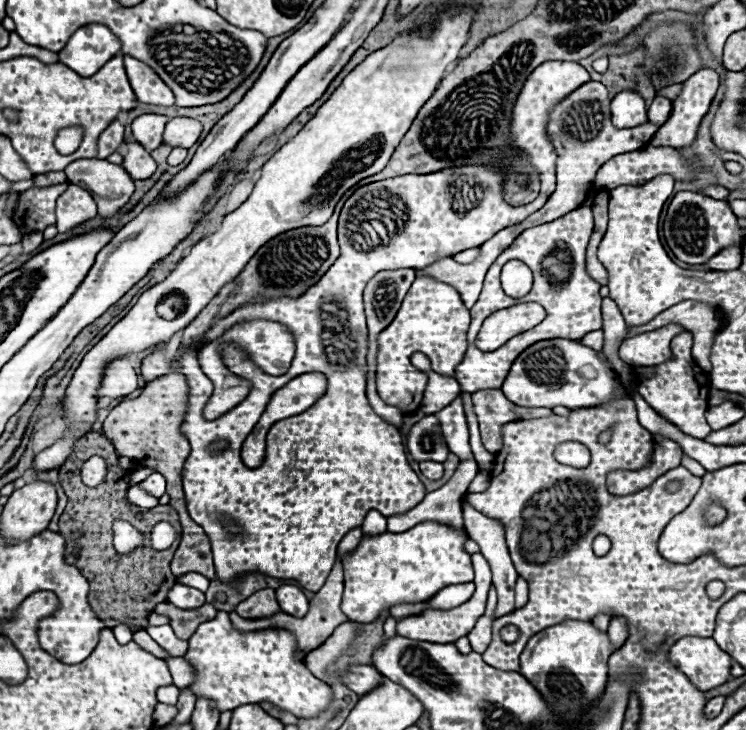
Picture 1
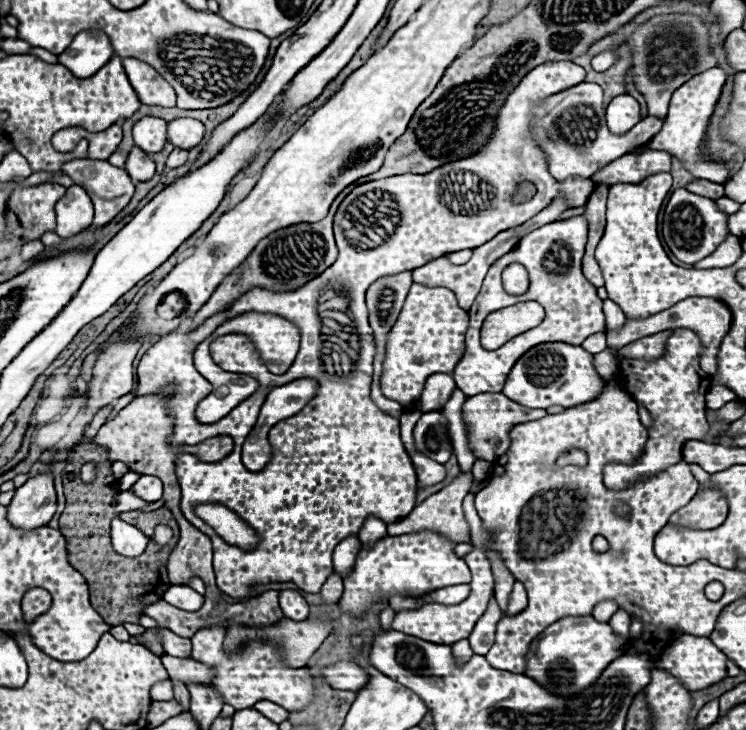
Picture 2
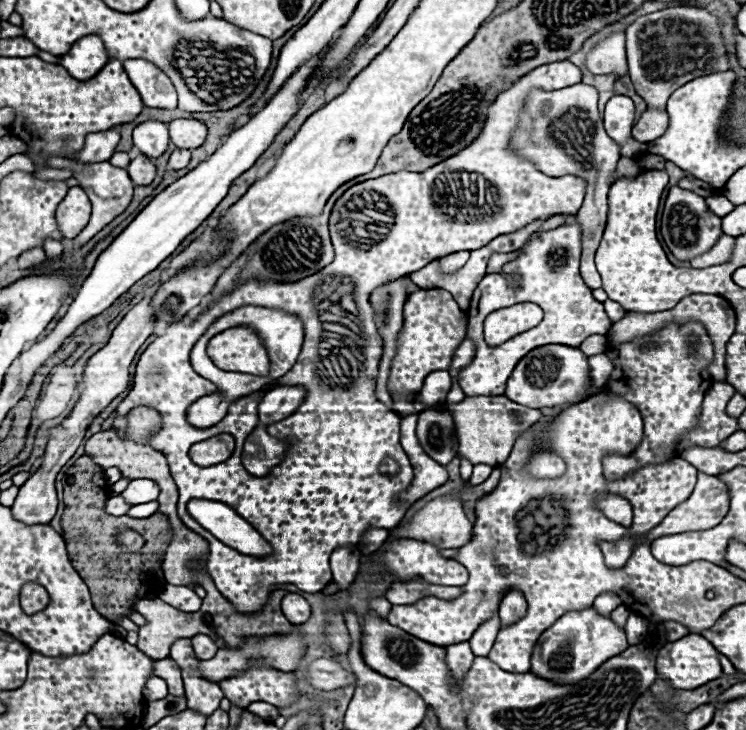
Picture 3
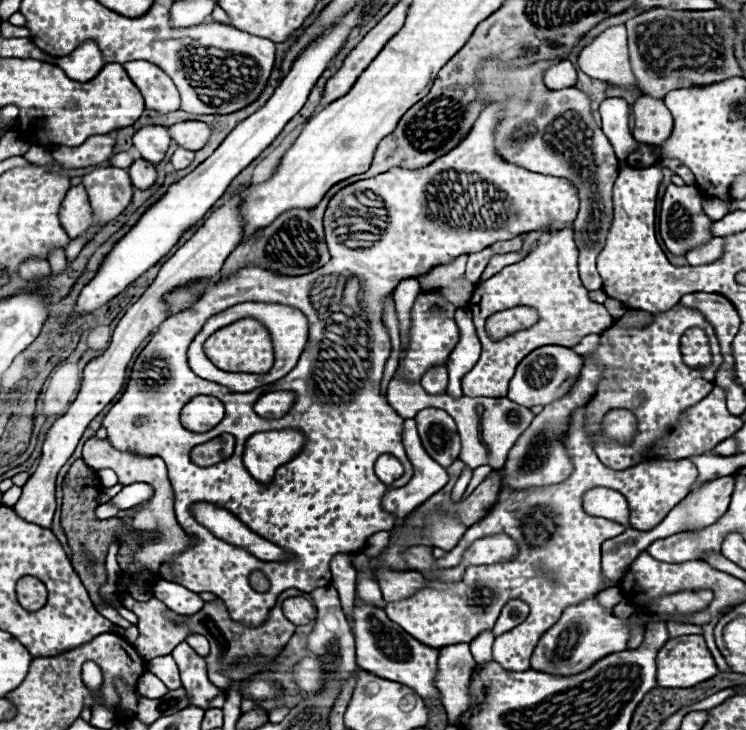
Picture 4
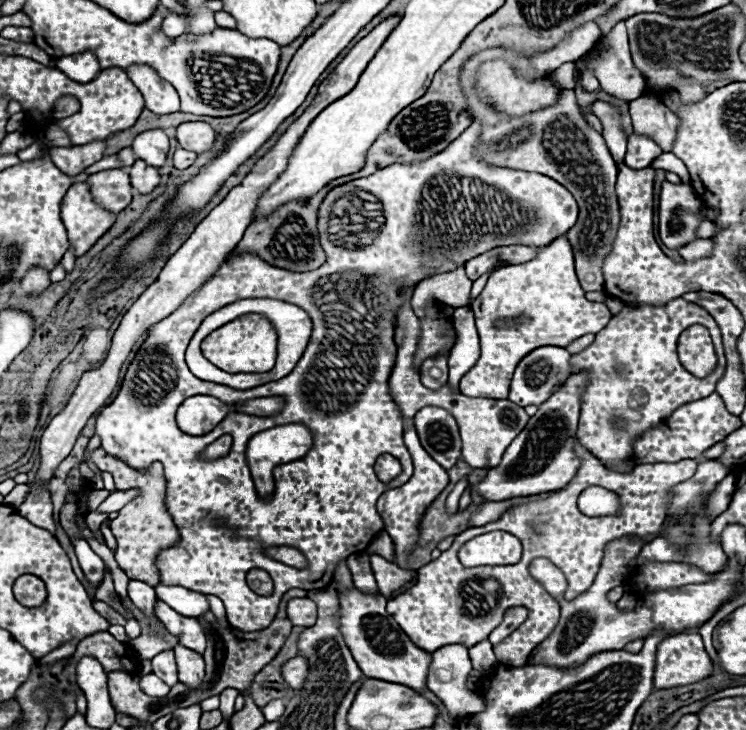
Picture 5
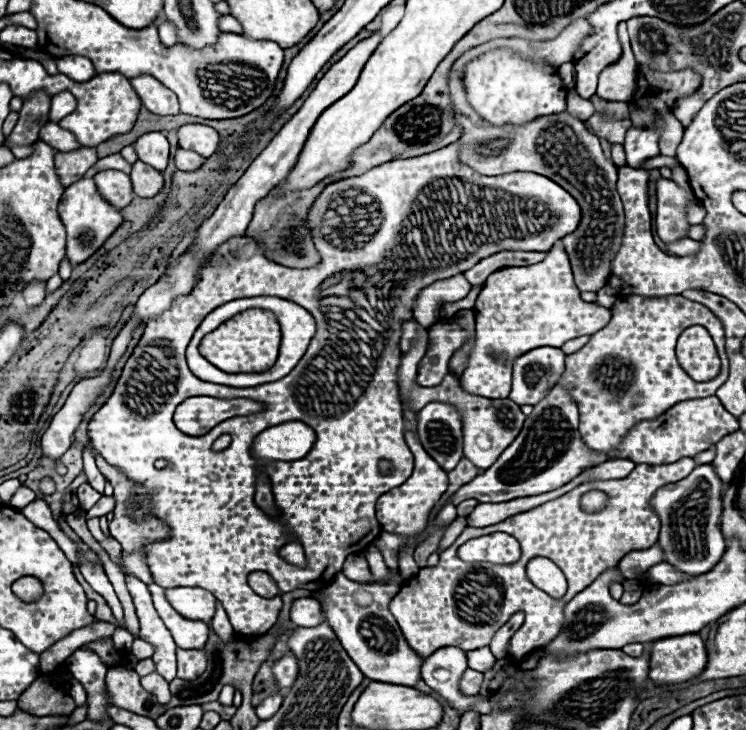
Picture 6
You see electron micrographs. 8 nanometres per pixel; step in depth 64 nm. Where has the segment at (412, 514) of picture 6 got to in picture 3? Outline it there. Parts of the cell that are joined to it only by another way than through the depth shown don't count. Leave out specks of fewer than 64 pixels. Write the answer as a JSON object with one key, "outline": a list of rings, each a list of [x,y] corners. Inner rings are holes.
{"outline":[[[408,414],[408,416],[402,416],[402,424],[400,424],[402,448],[406,450],[412,466],[414,466],[414,482],[402,494],[402,500],[408,506],[448,480],[446,468],[442,464],[438,464],[436,460],[428,458],[424,454],[424,450],[420,448],[418,438],[416,438],[416,420],[418,420],[418,414]]]}

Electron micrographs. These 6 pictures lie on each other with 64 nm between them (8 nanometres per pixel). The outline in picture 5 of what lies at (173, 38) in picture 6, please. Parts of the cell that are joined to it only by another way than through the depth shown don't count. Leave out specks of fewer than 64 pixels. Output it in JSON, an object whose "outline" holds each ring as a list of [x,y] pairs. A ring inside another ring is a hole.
{"outline":[[[168,12],[166,20],[162,22],[162,26],[164,26],[164,32],[166,32],[166,36],[170,36],[170,38],[176,38],[176,36],[180,36],[182,32],[186,32],[188,20],[190,20],[190,14]]]}

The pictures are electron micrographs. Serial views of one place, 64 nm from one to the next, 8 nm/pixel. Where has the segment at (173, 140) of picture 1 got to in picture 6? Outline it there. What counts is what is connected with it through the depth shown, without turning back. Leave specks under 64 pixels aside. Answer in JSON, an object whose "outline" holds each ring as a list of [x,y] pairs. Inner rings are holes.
{"outline":[[[184,124],[184,126],[180,126],[178,138],[180,138],[180,148],[194,150],[204,158],[212,156],[218,148],[218,142],[220,142],[218,132],[210,126],[204,126],[204,124]]]}

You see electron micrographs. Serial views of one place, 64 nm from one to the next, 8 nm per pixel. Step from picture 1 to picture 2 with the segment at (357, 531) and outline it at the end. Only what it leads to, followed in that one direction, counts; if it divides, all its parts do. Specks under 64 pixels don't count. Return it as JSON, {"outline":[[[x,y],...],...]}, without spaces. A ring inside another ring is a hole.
{"outline":[[[348,536],[334,548],[334,570],[344,578],[356,560],[356,552],[360,550],[358,536]]]}

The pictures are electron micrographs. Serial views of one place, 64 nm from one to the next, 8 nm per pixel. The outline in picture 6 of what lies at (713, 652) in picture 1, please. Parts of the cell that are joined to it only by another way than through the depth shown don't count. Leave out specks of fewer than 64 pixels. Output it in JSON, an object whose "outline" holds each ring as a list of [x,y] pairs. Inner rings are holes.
{"outline":[[[698,634],[656,640],[650,654],[650,680],[654,684],[680,684],[698,678],[708,662]]]}

